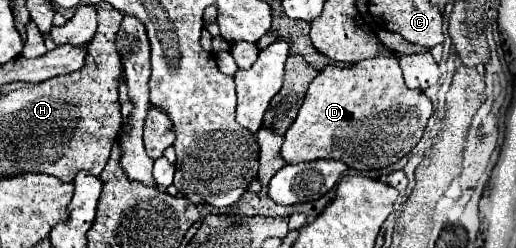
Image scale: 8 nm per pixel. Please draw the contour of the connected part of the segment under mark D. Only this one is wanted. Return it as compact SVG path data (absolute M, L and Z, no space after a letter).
M370 57L350 67L328 65L310 83L300 113L286 131L282 157L286 163L338 159L362 173L384 169L416 147L432 113L432 101L406 87L396 57Z

